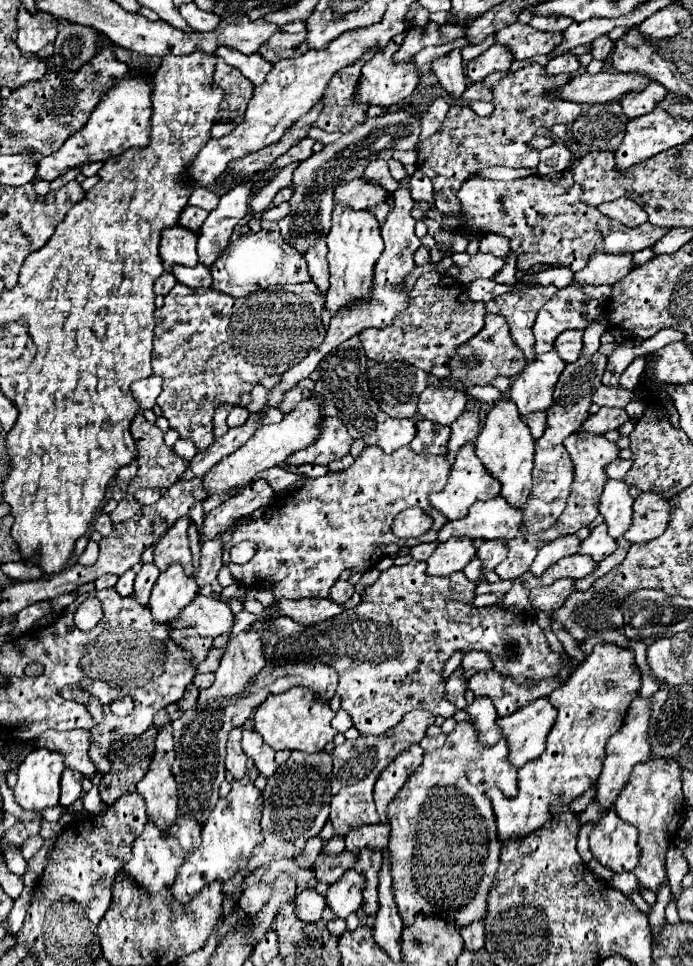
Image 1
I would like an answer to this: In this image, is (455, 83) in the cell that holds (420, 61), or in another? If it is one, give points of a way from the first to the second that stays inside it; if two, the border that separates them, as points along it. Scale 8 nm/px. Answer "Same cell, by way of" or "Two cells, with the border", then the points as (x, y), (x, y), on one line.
Two cells, with the border (431, 71), (431, 64), (438, 57), (448, 54), (449, 52), (451, 52), (451, 50), (460, 49)

